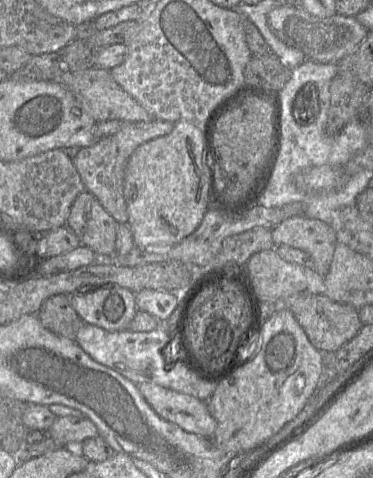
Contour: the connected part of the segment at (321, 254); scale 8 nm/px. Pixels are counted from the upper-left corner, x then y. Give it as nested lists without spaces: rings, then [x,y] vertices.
[[[298,215],[284,220],[272,228],[277,245],[288,245],[308,252],[313,258],[313,268],[323,277],[329,271],[337,237],[326,222]]]

